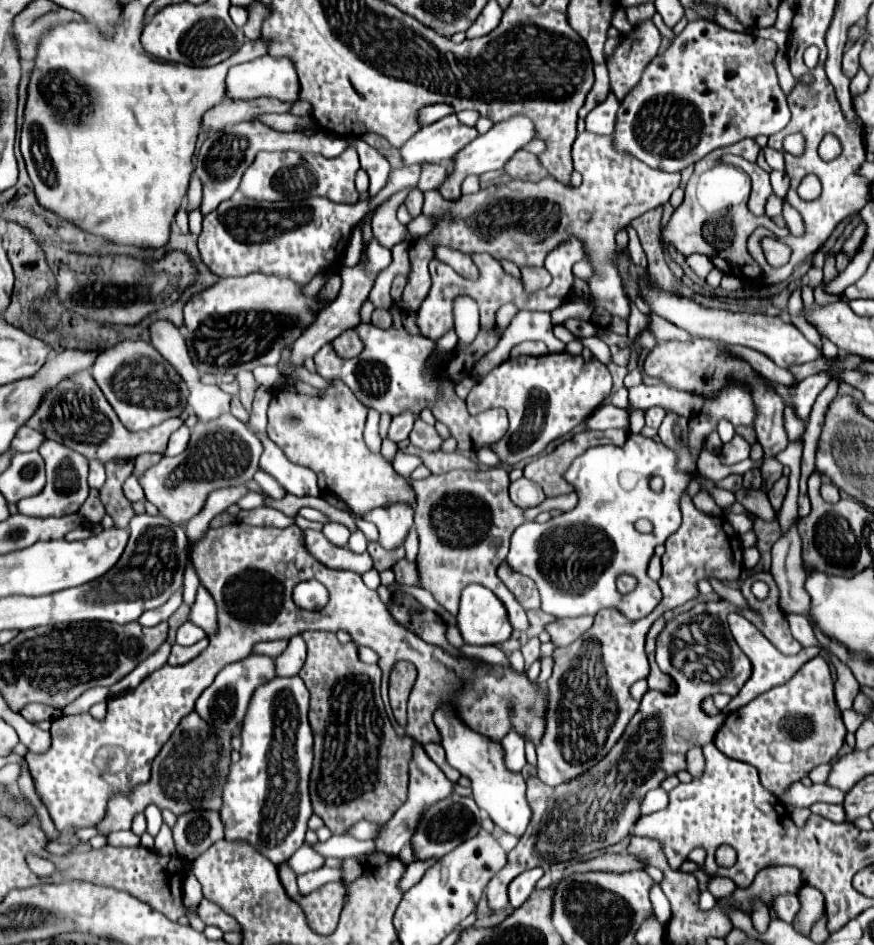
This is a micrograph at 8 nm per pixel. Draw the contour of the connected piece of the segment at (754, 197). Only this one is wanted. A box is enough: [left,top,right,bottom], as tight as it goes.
[723,155,773,215]

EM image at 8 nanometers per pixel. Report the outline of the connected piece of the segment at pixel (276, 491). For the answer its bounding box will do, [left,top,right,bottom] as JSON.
[255,471,287,499]

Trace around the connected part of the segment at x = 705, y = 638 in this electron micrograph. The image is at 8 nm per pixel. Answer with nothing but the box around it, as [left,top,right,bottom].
[487,575,801,913]

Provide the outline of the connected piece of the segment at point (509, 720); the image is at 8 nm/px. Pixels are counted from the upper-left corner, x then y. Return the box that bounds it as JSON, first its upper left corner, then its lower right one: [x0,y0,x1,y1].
[25,521,549,831]

